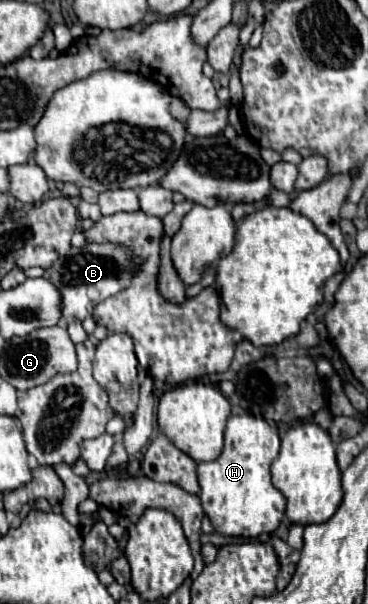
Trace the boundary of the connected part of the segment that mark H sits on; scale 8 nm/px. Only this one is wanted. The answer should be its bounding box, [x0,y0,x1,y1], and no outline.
[198,412,286,539]

